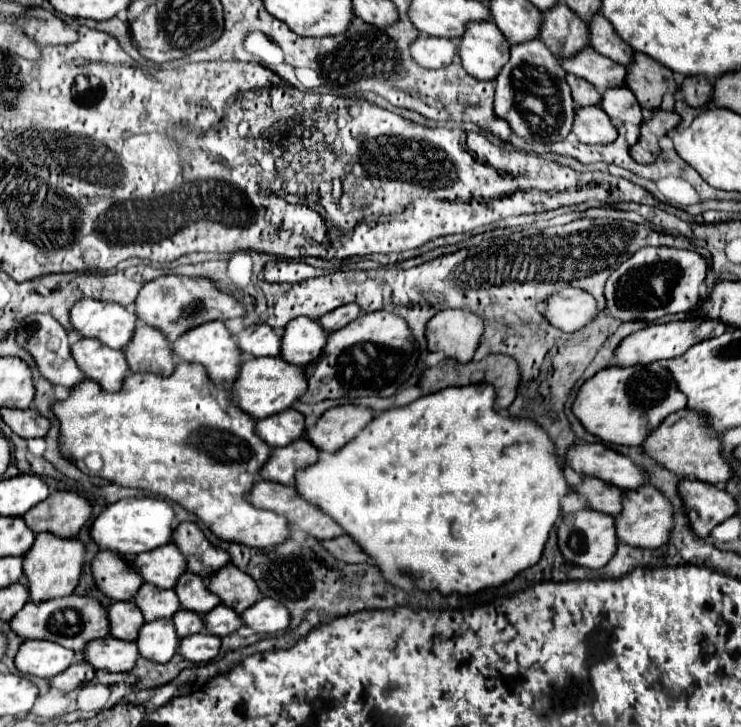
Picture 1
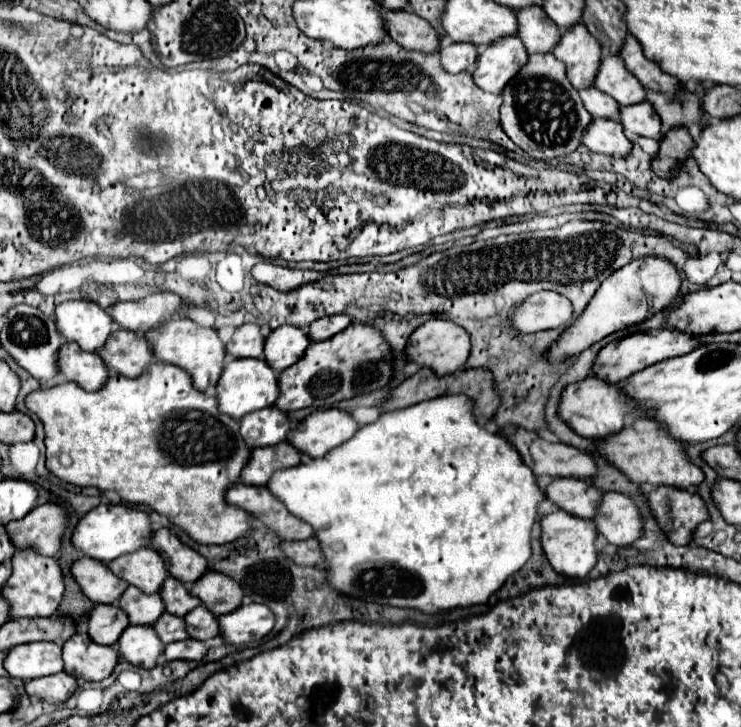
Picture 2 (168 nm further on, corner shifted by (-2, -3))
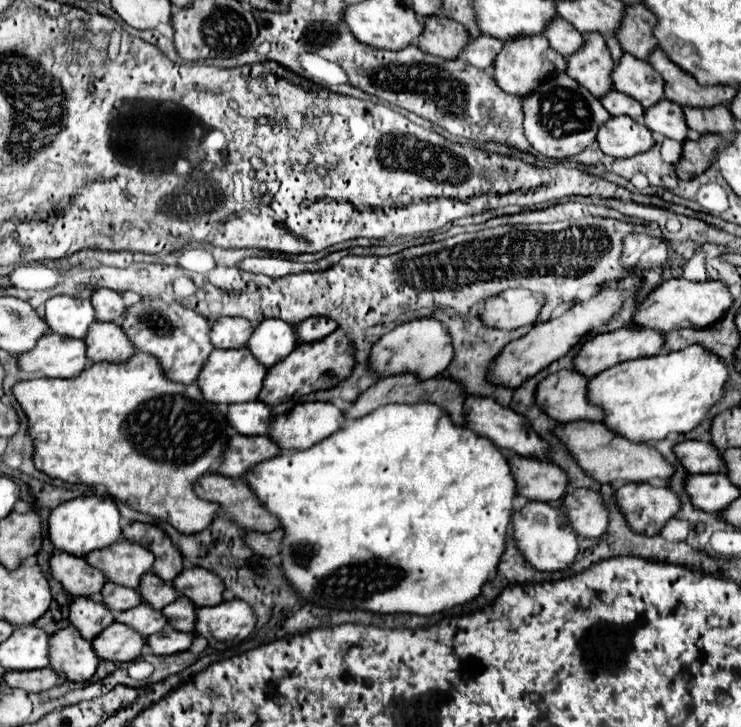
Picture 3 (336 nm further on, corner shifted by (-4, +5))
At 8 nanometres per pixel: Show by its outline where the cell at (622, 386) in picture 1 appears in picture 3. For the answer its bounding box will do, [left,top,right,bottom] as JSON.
[537,370,605,424]

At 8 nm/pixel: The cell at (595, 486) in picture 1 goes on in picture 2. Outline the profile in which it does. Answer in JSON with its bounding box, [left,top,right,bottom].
[545,478,601,518]

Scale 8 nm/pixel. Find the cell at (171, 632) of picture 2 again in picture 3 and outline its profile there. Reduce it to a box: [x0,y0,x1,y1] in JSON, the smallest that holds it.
[115,604,169,636]

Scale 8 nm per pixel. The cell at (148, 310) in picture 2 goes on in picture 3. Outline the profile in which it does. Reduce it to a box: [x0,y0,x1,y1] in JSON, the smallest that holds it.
[91,290,127,322]

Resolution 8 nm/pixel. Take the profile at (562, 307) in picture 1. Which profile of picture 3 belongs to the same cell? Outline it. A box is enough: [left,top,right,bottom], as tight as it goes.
[479,290,543,330]

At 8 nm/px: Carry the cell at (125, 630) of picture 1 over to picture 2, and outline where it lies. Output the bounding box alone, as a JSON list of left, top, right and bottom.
[87,606,129,646]

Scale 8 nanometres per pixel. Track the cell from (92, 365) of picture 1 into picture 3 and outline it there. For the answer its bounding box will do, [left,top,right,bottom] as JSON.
[17,334,87,378]

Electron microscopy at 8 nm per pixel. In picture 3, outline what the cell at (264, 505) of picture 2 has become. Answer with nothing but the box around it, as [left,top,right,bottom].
[195,474,281,532]

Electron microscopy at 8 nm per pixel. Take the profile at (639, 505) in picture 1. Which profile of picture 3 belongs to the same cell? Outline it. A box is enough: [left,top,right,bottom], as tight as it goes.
[561,488,609,538]

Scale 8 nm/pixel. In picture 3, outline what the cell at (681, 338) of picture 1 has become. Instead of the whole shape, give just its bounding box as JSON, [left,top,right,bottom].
[573,326,665,376]

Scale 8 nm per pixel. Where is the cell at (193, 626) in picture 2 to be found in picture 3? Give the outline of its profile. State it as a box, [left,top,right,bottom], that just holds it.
[163,596,195,632]

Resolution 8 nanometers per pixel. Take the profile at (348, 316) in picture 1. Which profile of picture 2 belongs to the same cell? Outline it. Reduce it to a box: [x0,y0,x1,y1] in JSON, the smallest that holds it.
[309,316,351,342]

